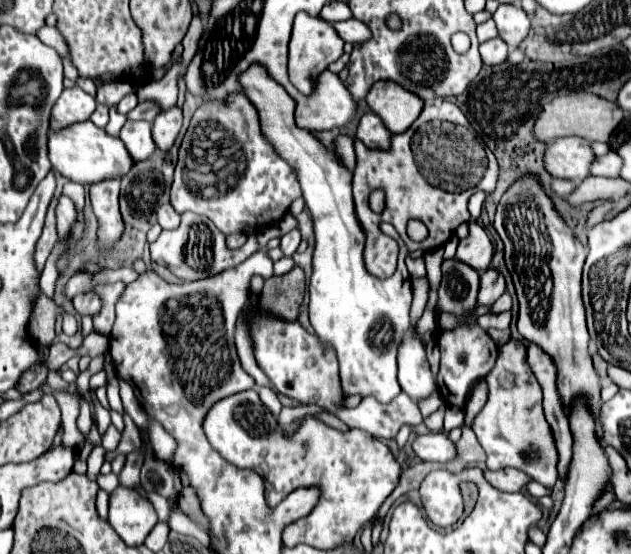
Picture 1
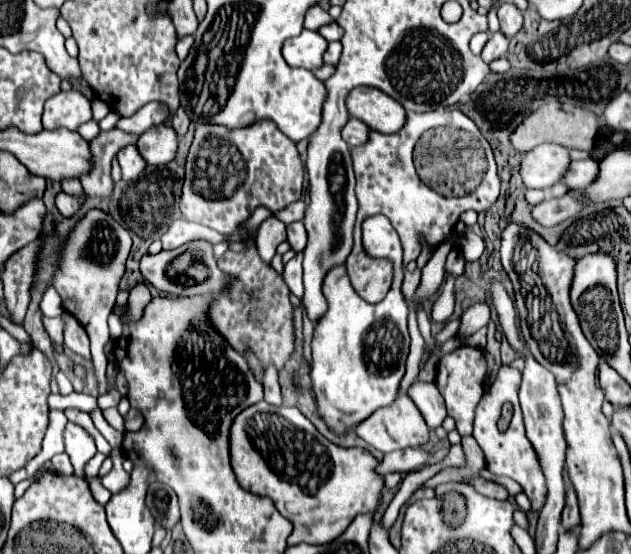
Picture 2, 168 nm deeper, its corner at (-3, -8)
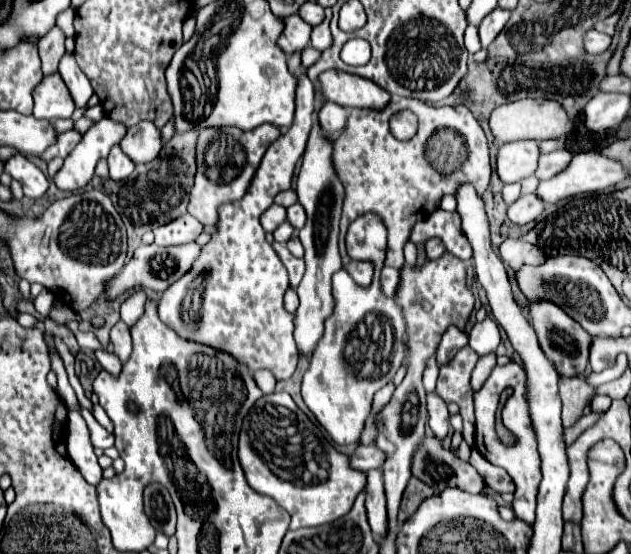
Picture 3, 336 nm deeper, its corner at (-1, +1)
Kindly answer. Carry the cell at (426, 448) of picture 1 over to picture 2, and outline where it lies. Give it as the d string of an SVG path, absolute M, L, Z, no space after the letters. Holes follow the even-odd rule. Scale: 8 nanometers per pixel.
M409 447L409 449L401 449L401 451L393 451L393 453L387 453L385 459L379 463L377 467L377 473L385 475L389 471L399 471L399 473L409 473L409 471L415 471L423 465L427 465L431 459L431 453L425 451L423 447Z

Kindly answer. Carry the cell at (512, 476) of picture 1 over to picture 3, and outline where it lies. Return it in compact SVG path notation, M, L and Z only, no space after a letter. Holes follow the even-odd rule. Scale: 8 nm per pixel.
M425 436L413 456L411 474L431 488L463 488L471 494L485 490L479 472L465 460L457 458L451 450L443 448L439 438Z

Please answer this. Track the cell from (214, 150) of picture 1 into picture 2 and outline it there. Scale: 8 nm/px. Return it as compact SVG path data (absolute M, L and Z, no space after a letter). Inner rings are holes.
M257 121L257 125L229 129L221 125L197 125L195 139L185 165L185 183L181 195L181 213L187 221L211 227L221 235L231 235L245 223L257 207L269 207L271 213L285 209L289 203L301 199L305 167L299 157L295 141L289 141L273 121Z

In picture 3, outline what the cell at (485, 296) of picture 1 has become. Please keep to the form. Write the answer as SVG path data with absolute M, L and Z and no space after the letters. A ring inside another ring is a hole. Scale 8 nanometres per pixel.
M451 326L451 328L445 332L445 336L443 336L443 340L441 340L439 348L437 348L437 356L435 356L437 366L443 366L443 364L451 362L453 356L455 356L455 352L459 352L459 350L461 350L463 346L467 346L467 344L469 344L467 334L463 334L459 328Z

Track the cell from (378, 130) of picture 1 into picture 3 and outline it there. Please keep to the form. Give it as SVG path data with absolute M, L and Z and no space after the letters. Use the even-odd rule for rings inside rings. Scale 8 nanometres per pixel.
M325 102L325 104L321 104L321 108L315 114L317 114L317 122L319 122L321 130L327 134L331 132L333 136L339 134L347 124L347 110L343 110L339 104Z

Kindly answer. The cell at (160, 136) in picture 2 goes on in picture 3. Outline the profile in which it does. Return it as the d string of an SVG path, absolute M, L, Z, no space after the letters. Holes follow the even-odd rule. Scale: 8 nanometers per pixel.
M143 120L137 126L127 128L127 134L119 142L123 152L135 162L135 164L147 164L155 160L155 156L161 150L161 134L159 128L155 128L153 122Z

